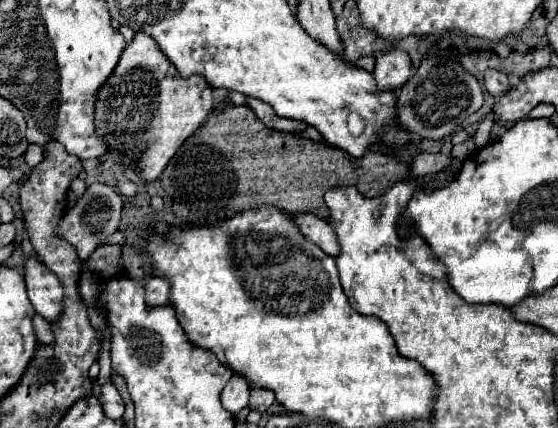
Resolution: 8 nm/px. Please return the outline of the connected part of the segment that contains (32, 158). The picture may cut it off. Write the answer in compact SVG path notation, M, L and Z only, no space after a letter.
M29 145L29 149L25 151L25 161L27 161L27 165L29 167L35 167L41 159L43 159L43 147L39 147L39 145Z

